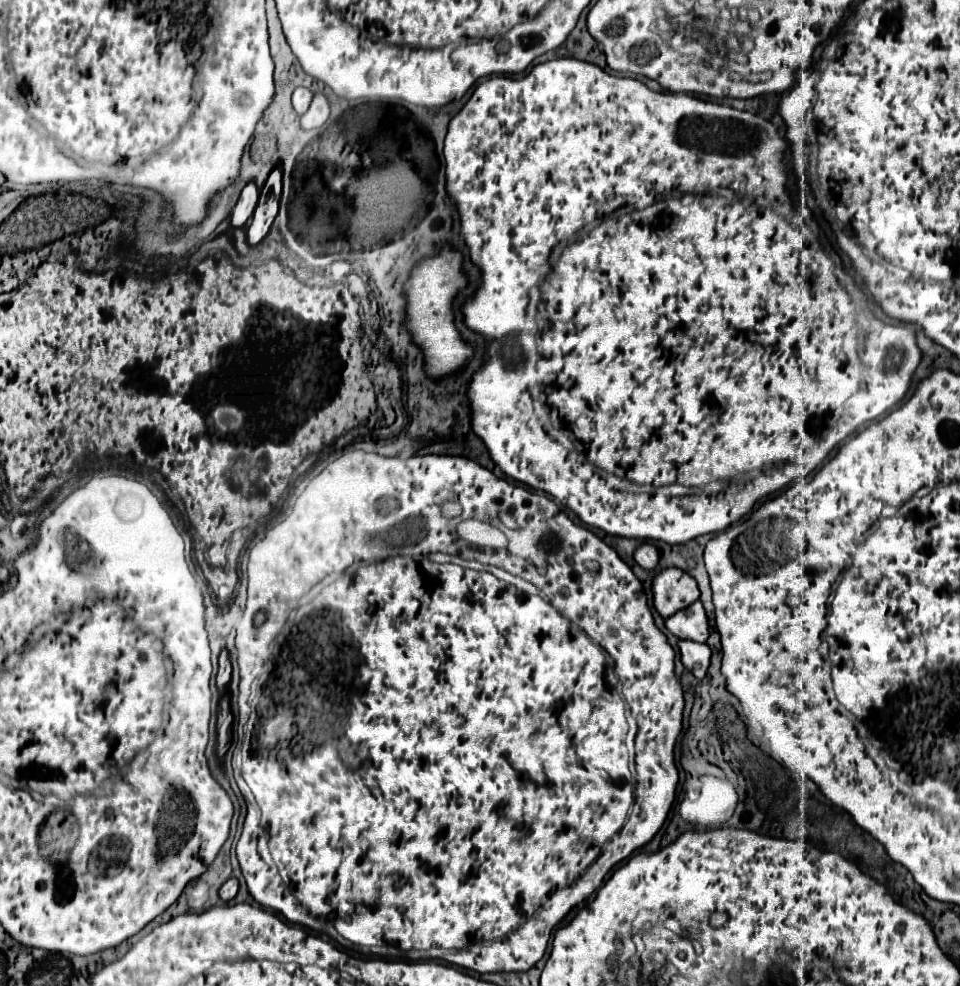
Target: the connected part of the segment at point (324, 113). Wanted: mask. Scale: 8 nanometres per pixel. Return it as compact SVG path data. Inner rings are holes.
M316 94L308 112L300 116L300 128L302 130L312 130L312 128L320 128L330 116L330 104L326 100L324 94Z

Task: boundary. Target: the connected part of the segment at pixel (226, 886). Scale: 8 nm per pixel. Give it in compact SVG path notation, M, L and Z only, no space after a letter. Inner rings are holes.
M232 876L232 878L228 878L228 880L222 884L222 888L220 888L220 898L222 898L224 902L230 902L230 900L236 896L236 892L238 892L238 880Z

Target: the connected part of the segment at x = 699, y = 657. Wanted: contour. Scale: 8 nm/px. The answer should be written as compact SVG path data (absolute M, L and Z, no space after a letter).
M680 640L680 660L682 664L698 678L702 680L706 676L706 670L710 666L710 648L706 644L698 644L692 640Z

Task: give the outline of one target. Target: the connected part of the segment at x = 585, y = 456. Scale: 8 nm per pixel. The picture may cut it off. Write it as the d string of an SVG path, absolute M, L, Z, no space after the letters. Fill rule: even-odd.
M560 58L560 60L552 60L552 62L544 62L544 64L538 64L532 68L530 74L526 76L520 76L520 78L508 78L508 76L494 76L494 78L488 78L484 80L472 94L472 98L464 104L464 108L450 120L450 126L448 126L448 136L446 136L446 144L444 144L444 156L446 156L446 188L448 188L448 194L454 198L456 206L458 206L458 212L460 212L460 222L462 222L462 234L464 234L464 240L466 240L466 246L468 246L468 252L470 252L470 260L482 270L482 286L480 290L464 304L462 312L464 312L464 322L468 328L476 330L478 326L482 326L482 334L486 338L500 338L500 336L506 336L514 330L522 330L522 320L526 320L526 306L528 306L528 300L530 300L530 288L534 286L542 286L540 292L542 292L542 304L540 304L540 314L536 318L538 322L538 328L540 328L540 336L536 338L536 346L538 346L538 354L540 354L540 360L534 362L534 366L528 366L528 364L520 364L518 368L514 370L508 370L504 366L504 362L496 356L492 356L472 378L470 386L468 386L468 398L470 398L470 406L472 406L472 428L474 432L484 440L486 448L490 450L490 456L492 460L514 480L534 488L534 490L544 490L546 494L550 494L552 498L556 498L560 504L564 504L566 508L570 508L572 512L578 514L578 518L584 522L584 524L590 524L590 526L596 526L608 534L614 534L614 536L626 536L626 538L640 538L640 540L662 540L662 542L668 542L668 544L684 544L700 534L714 534L714 532L722 532L726 530L732 522L740 520L744 514L752 512L755 504L758 501L762 501L766 496L770 496L776 492L776 490L783 490L798 479L805 478L812 471L820 465L828 454L838 445L840 438L846 438L852 432L854 432L857 426L862 426L870 420L876 420L880 418L884 412L892 410L892 406L896 406L908 392L910 388L910 380L912 380L912 374L916 370L916 366L920 364L920 348L916 346L915 329L909 325L896 324L892 321L892 318L886 316L882 309L870 298L870 296L862 292L862 286L852 280L852 275L849 272L839 254L836 252L826 253L823 248L820 248L816 236L812 234L812 230L806 224L805 218L814 218L812 211L808 208L805 199L794 202L793 196L791 196L792 178L789 174L787 162L787 150L788 142L784 140L784 136L778 134L778 130L774 128L774 124L770 124L768 120L756 116L756 114L750 114L750 112L742 112L742 110L736 110L736 108L728 108L728 106L720 106L720 104L712 104L712 102L706 102L706 100L700 100L700 98L694 98L694 96L688 96L688 94L672 93L672 92L654 92L650 88L646 88L642 82L634 80L634 78L620 78L620 76L612 76L612 74L606 74L604 70L600 70L596 64L590 64L590 62L582 62L582 60L574 60L574 58ZM720 188L726 188L726 190L732 190L738 198L742 200L726 200L724 196L718 194ZM580 232L584 232L578 242L574 244L568 244L564 248L564 252L560 254L558 262L554 268L550 268L548 264L548 258L554 250L556 244L560 242L570 242L574 240ZM860 336L866 336L866 352L862 352L862 362L860 362L860 350L862 350L862 342ZM712 480L730 480L728 484L728 490L724 492L716 492L716 494L686 494L686 496L680 496L676 486L672 488L662 488L666 484L684 484L684 486L706 486L708 482Z

